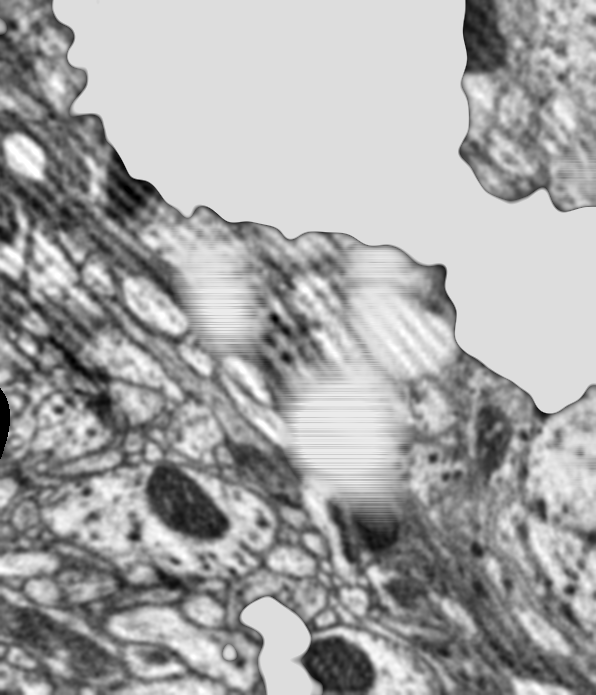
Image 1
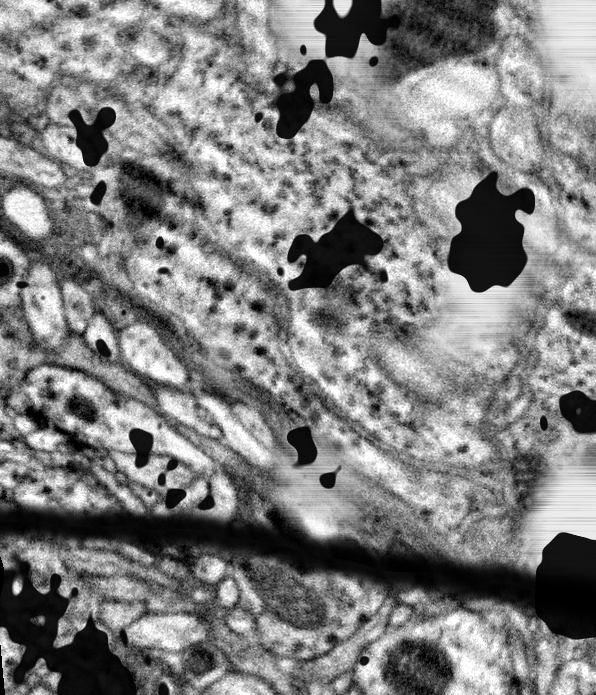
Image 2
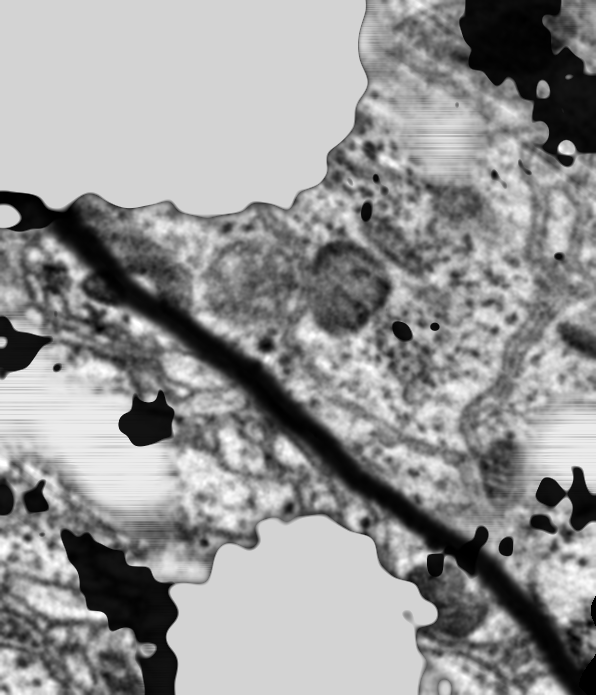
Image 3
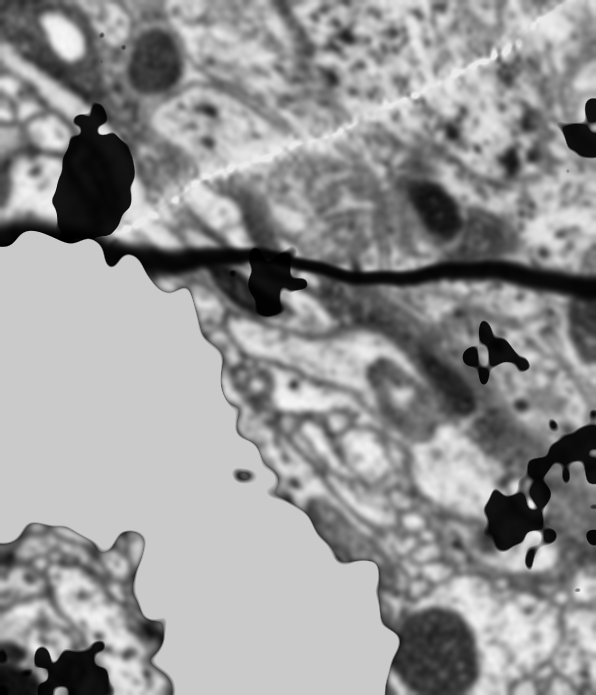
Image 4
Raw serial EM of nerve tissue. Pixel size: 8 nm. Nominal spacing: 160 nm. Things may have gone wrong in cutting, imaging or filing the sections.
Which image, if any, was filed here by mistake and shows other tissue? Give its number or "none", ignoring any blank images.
none

